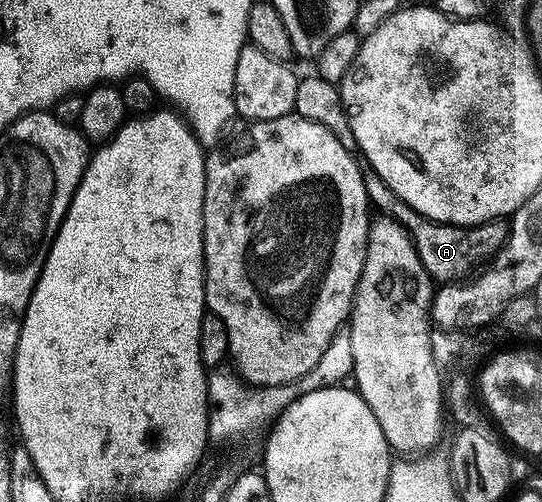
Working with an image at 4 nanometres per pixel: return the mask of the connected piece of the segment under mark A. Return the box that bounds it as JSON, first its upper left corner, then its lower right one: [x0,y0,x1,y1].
[389,197,511,284]

